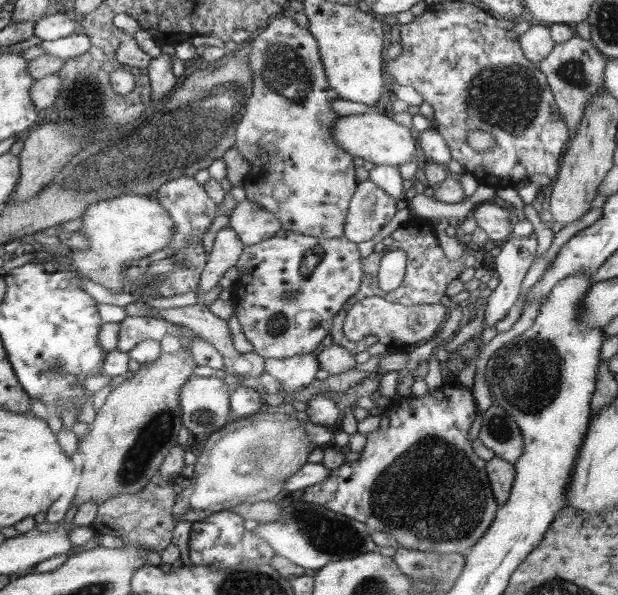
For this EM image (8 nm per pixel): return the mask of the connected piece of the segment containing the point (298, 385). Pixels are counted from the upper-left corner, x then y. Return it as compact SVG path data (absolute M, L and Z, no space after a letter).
M313 353L285 360L265 358L265 373L281 382L283 396L299 393L313 381L319 369L319 362Z

